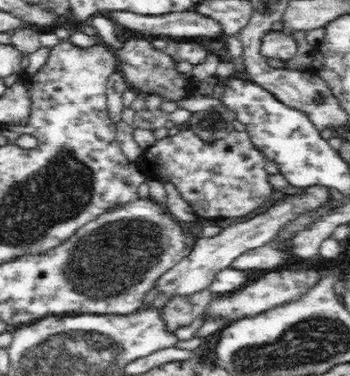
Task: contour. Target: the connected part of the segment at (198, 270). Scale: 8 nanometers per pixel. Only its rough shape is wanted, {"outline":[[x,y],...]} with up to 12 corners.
{"outline":[[324,186],[278,196],[266,213],[222,224],[154,281],[168,300],[209,290],[237,256],[330,198]]}

